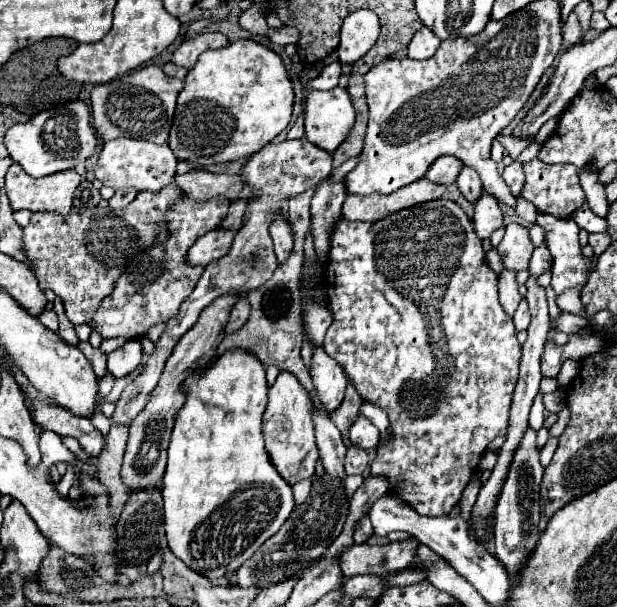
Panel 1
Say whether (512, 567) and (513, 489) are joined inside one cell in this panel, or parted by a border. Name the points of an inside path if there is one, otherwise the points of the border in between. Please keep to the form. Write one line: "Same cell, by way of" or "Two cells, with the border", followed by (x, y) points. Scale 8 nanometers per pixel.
Same cell, by way of (503, 556), (499, 533), (510, 526)

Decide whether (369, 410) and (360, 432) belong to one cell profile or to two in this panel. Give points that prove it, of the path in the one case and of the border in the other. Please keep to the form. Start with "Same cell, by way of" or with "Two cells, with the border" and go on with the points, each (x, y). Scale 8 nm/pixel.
Two cells, with the border (361, 415), (365, 416), (378, 428), (379, 445)

